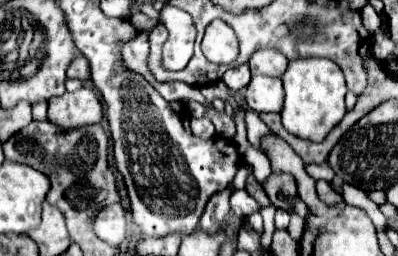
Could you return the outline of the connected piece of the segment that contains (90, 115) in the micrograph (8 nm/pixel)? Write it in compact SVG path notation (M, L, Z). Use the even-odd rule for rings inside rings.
M80 88L72 94L64 94L64 96L58 96L58 98L52 98L48 102L48 120L54 124L54 126L60 126L60 130L74 130L76 126L88 126L88 124L96 124L102 120L102 104L96 96L94 90L90 88Z

